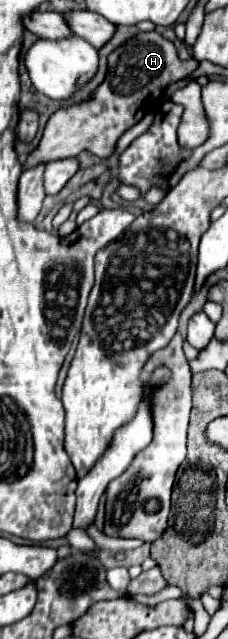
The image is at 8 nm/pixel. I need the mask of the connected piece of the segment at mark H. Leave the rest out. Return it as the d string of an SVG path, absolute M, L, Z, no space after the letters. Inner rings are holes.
M158 31L134 35L108 55L106 79L88 101L62 107L48 119L44 127L44 137L38 149L28 155L24 169L30 169L30 165L38 165L38 161L50 163L66 157L76 157L82 151L90 151L102 159L110 157L116 149L118 139L146 115L150 95L152 99L160 97L164 93L164 87L188 77L196 67L196 59L180 61L176 55L176 47Z

